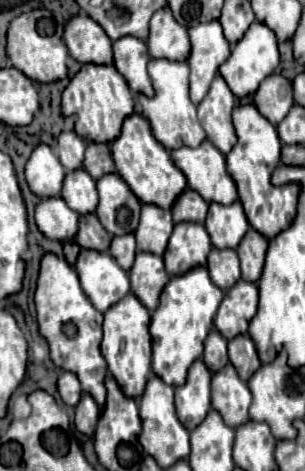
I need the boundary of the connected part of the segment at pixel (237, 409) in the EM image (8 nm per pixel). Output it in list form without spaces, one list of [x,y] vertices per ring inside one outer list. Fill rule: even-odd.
[[[226,364],[212,376],[212,408],[220,412],[226,426],[238,428],[246,424],[252,394],[246,382],[240,380],[232,364]]]

